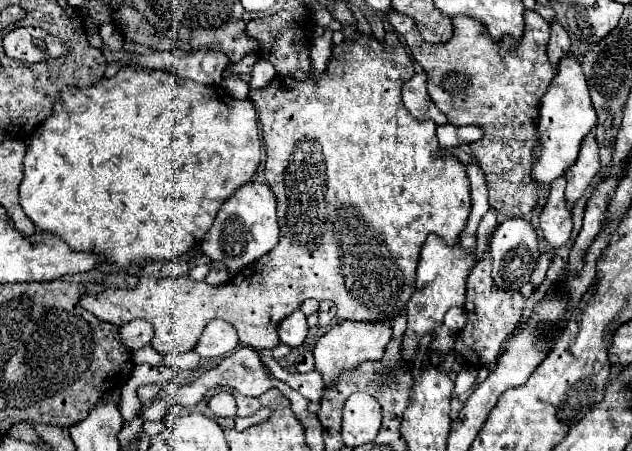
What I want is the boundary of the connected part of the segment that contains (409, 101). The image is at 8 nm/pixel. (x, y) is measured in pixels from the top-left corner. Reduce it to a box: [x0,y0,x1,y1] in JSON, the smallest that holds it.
[403,72,447,124]

